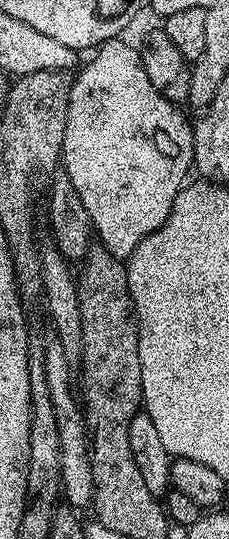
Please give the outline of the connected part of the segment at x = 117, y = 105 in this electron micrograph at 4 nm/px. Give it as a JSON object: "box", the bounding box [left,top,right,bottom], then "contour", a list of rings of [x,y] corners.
{"box":[62,37,193,261],"contour":[[[117,37],[101,43],[95,48],[93,55],[96,56],[75,72],[68,102],[62,168],[70,175],[70,181],[86,207],[91,230],[97,240],[100,238],[99,246],[124,261],[147,235],[154,233],[166,217],[170,217],[170,209],[180,188],[185,186],[187,179],[184,178],[193,170],[193,124],[190,119],[188,123],[177,104],[150,85],[140,51],[122,40]]]}

